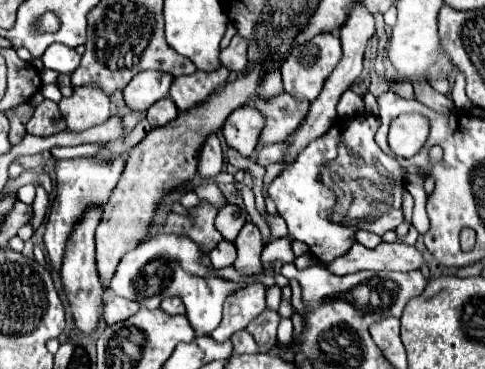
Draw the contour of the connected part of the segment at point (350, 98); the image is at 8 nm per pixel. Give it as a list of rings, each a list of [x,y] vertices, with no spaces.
[[[346,91],[342,97],[340,97],[340,103],[336,107],[338,111],[338,117],[352,117],[354,113],[360,113],[364,111],[364,101],[360,95],[356,95],[354,91]]]

